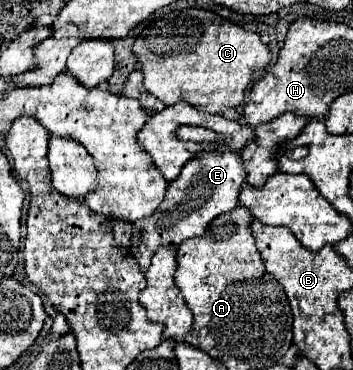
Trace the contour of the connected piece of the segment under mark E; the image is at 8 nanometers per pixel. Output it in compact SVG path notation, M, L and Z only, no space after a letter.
M224 149L224 151L204 151L198 157L190 159L180 175L168 183L166 197L152 213L152 217L144 217L134 221L132 229L132 245L130 251L140 263L140 269L146 271L150 267L150 259L160 245L178 247L182 241L190 237L204 235L208 223L220 213L232 211L238 205L240 187L246 181L246 169L240 151Z

